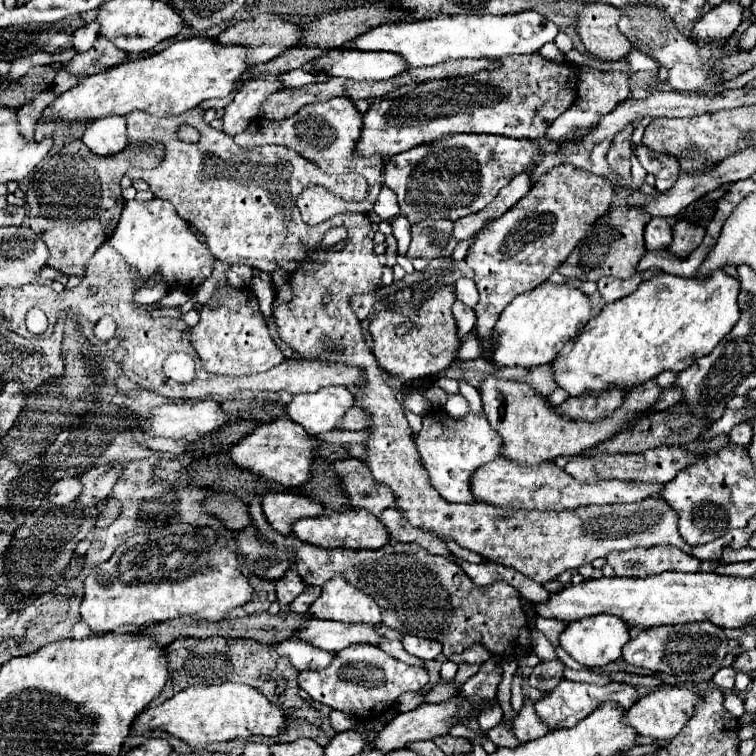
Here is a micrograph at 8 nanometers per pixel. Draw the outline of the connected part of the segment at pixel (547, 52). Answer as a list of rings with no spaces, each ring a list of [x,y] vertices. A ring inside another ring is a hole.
[[[554,42],[545,44],[540,50],[539,54],[547,60],[555,62],[563,62],[564,56],[559,52]]]

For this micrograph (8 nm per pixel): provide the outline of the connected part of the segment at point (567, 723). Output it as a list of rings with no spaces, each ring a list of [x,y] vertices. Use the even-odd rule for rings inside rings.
[[[562,680],[550,694],[546,694],[542,700],[536,702],[536,712],[538,716],[550,726],[550,728],[570,728],[578,724],[582,718],[592,714],[596,708],[600,708],[604,702],[616,702],[622,710],[628,710],[636,704],[640,698],[640,692],[624,682],[610,682],[606,686],[596,686],[596,684],[586,684],[586,682],[572,682],[572,680]]]

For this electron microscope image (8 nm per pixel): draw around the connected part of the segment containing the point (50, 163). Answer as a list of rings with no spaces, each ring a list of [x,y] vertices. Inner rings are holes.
[[[74,140],[74,142],[68,142],[58,154],[44,160],[34,170],[34,174],[28,182],[28,190],[26,190],[28,226],[46,242],[46,246],[50,250],[48,266],[62,270],[68,276],[84,274],[84,268],[86,268],[90,256],[98,250],[98,244],[102,244],[110,238],[110,234],[114,232],[114,228],[120,220],[120,214],[124,208],[124,198],[120,194],[120,180],[122,180],[126,168],[132,164],[132,156],[138,152],[140,152],[138,148],[128,146],[114,156],[102,158],[102,156],[96,156],[94,152],[90,152],[82,144],[82,140]]]

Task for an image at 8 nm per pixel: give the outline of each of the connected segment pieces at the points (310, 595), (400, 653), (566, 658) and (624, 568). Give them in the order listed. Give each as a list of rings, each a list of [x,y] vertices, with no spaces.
[[[308,586],[288,608],[292,610],[292,612],[298,612],[298,614],[304,614],[304,612],[308,612],[308,608],[310,608],[310,604],[316,600],[320,596],[320,586]]]
[[[384,639],[378,645],[378,647],[390,656],[404,662],[410,664],[412,666],[422,666],[425,668],[424,662],[416,656],[408,654],[399,640],[388,640]]]
[[[560,647],[556,648],[556,653],[559,658],[564,662],[566,666],[569,666],[569,668],[573,670],[578,670],[578,671],[590,671],[594,672],[594,668],[589,668],[587,666],[583,666],[580,663],[576,662],[571,656],[566,654]]]
[[[672,546],[654,548],[632,548],[626,552],[610,552],[606,558],[614,568],[616,576],[648,576],[662,574],[666,570],[678,572],[698,572],[700,562]]]

